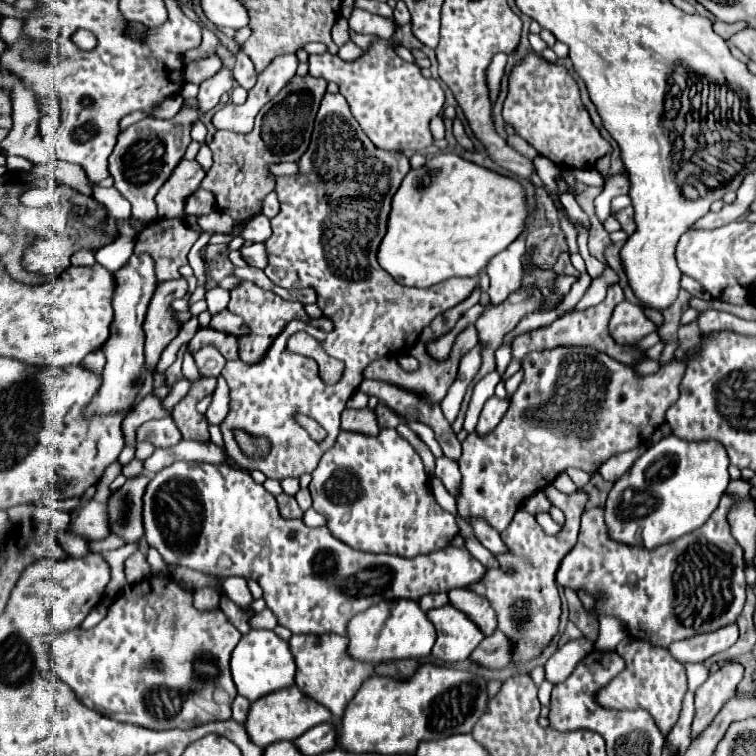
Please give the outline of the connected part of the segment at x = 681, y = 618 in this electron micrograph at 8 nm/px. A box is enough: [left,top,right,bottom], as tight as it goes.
[555,492,747,648]

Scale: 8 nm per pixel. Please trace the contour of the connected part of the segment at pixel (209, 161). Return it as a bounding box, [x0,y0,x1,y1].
[195,143,213,171]

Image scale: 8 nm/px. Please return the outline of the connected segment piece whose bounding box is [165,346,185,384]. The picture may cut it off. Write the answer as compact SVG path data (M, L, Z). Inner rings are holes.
M181 346L179 348L179 352L177 352L177 360L167 368L167 372L165 372L165 376L167 376L167 380L169 380L169 384L173 384L175 380L181 380L183 378L183 372L181 372L181 362L183 362L183 354L185 354L185 348Z

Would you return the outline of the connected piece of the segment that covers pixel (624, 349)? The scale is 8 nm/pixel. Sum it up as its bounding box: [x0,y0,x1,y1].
[511,284,641,364]

